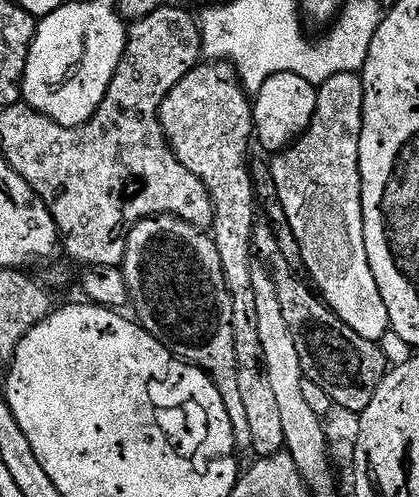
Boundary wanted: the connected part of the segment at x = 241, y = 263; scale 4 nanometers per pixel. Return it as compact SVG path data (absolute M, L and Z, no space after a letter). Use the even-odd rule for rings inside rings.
M202 62L198 67L193 68L192 71L180 78L180 82L176 82L176 86L172 86L172 90L164 98L164 102L158 107L158 121L162 127L162 133L166 135L166 141L170 143L170 148L173 149L178 161L182 163L185 168L192 170L192 174L196 174L196 178L200 178L200 182L204 182L204 186L210 195L210 201L214 203L214 222L212 225L212 235L214 238L214 245L220 254L220 262L224 270L224 282L228 286L228 294L232 298L232 334L236 342L236 362L238 363L238 373L240 374L240 395L246 407L246 417L248 417L248 427L252 434L252 452L255 457L261 458L263 456L275 456L277 452L285 449L286 443L284 442L284 426L280 419L280 409L276 402L276 397L272 390L271 384L268 383L268 374L264 366L264 354L260 350L260 329L258 323L258 316L256 315L256 294L252 291L252 270L255 268L255 263L252 260L252 245L254 242L254 225L256 223L256 201L254 199L254 183L250 177L250 144L252 148L252 141L255 139L254 134L254 105L251 97L248 95L245 88L242 87L242 81L238 78L238 69L232 64L225 62Z

